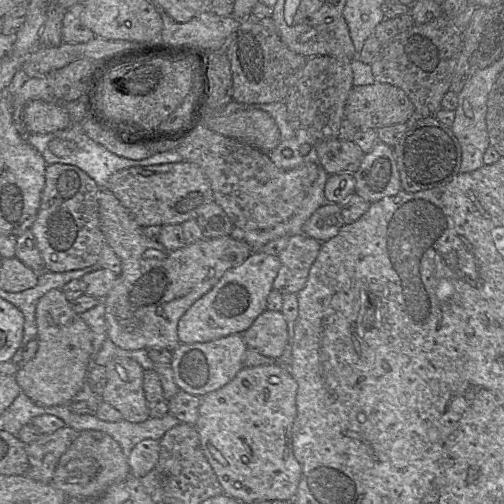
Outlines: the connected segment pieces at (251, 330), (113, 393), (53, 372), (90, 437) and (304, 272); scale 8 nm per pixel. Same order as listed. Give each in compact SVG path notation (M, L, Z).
M265 310L242 334L247 347L263 356L279 358L288 342L288 327L281 311Z
M115 358L104 366L107 383L102 393L102 401L117 409L123 420L141 423L149 419L143 391L144 369L130 358Z
M51 289L36 307L38 349L34 358L19 365L15 379L33 402L42 406L67 403L81 389L92 352L93 335L88 325L70 306L62 289Z
M85 430L79 432L77 438L60 457L52 484L66 497L84 500L100 497L110 485L123 483L128 475L130 467L119 443L105 432Z
M304 234L290 236L286 248L278 255L280 268L273 289L281 294L297 294L301 291L320 249L321 242L314 238Z

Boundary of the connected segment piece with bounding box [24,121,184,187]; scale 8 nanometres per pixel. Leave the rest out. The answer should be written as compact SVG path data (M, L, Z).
M73 121L62 130L50 133L27 133L24 134L24 137L43 156L47 165L54 163L74 165L86 172L99 187L106 187L109 177L114 172L122 169L184 161L183 157L176 150L152 154L149 158L143 160L132 160L118 156L92 140L81 129L80 123L74 123Z

